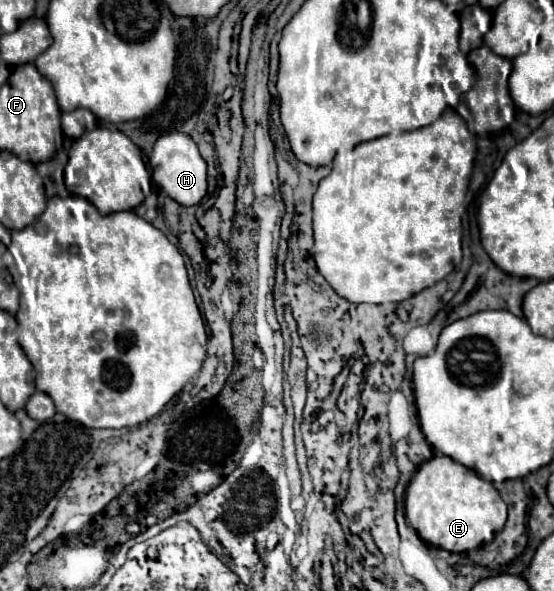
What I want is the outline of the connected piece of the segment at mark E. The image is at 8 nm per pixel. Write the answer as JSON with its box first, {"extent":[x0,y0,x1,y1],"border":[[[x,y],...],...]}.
{"extent":[405,455,507,553],"border":[[[435,455],[433,459],[425,461],[419,471],[415,473],[415,477],[411,479],[407,493],[405,493],[405,519],[407,523],[419,533],[419,537],[439,549],[451,551],[451,553],[465,553],[471,551],[479,545],[491,543],[495,533],[503,529],[505,521],[507,521],[507,505],[503,503],[501,495],[497,493],[497,489],[481,479],[473,469],[453,461],[447,455]]]}

